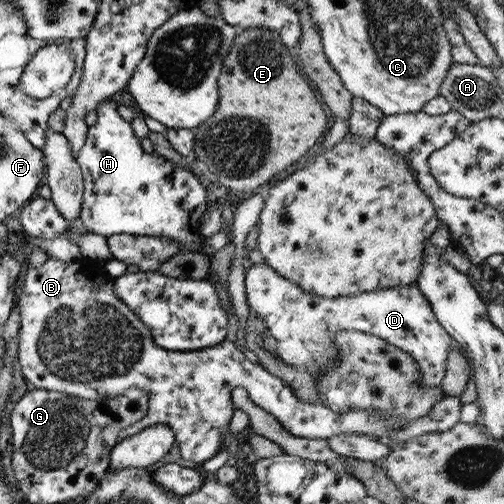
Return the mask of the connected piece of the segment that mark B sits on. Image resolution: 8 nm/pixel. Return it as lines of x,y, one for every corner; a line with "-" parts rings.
77,257
61,262
48,259
33,267
28,265
17,292
16,304
19,308
19,330
17,333
17,354
15,360
23,378
35,389
61,391
77,395
83,399
113,396
129,388
135,388
147,396
145,416
131,425
131,430
119,432
116,442
121,441
148,426
165,424
173,430
173,438
184,461
198,465
205,463
223,448
223,436
229,428
229,420
234,411
231,402
231,389
239,385
247,391
247,396
263,410
273,415
281,427
289,434
301,438
323,439
341,433
359,433
371,438
391,437
391,443
413,439
423,433
439,433
449,430
459,422
461,402
458,396
445,395
435,402
435,406
417,420
391,421
389,414
379,410
351,410
337,414
319,403
299,401
293,389
283,381
268,373
261,365
251,363
226,338
221,342
192,351
166,351
152,340
149,327
131,312
127,305
113,293
114,278
109,276
103,264
86,257

